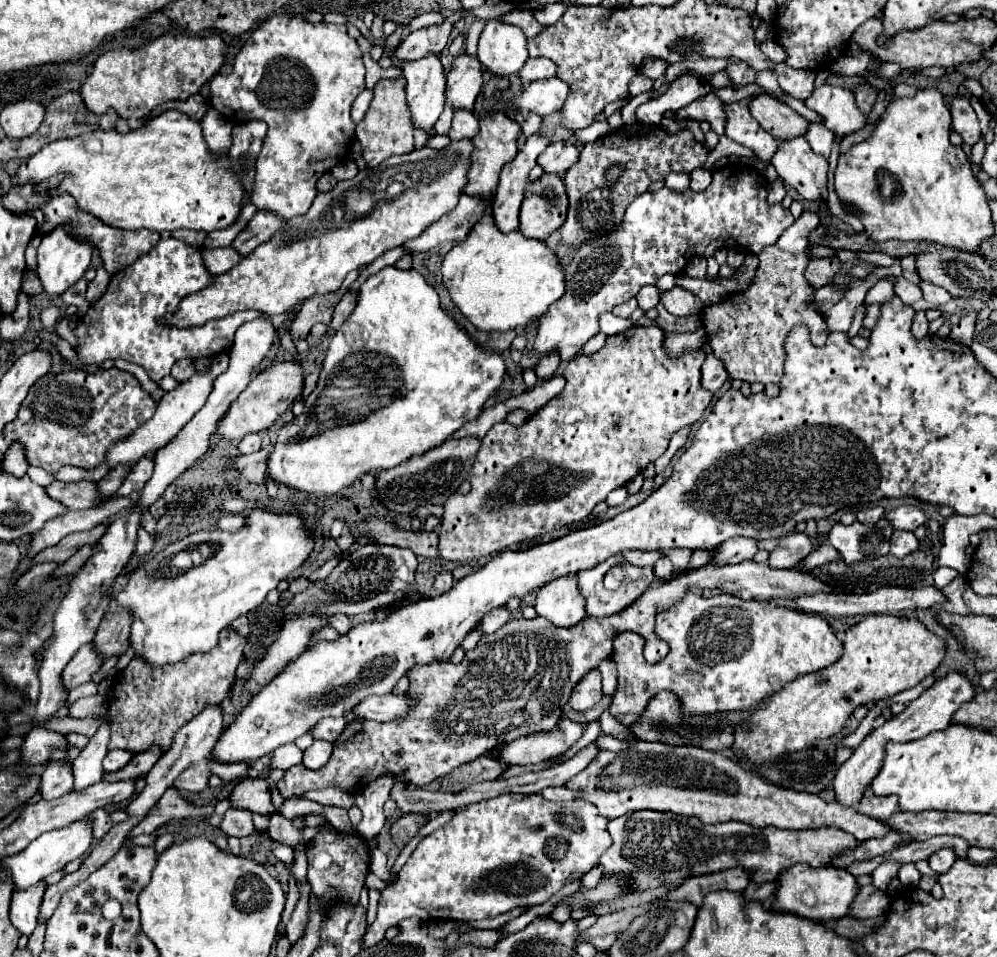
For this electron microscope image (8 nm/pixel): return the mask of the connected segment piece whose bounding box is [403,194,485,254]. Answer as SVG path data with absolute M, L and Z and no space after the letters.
M461 194L459 204L451 212L443 214L417 240L407 240L407 244L403 244L403 248L409 254L415 254L415 252L427 252L443 242L463 240L475 226L475 220L481 218L483 210L485 210L485 204L479 198Z

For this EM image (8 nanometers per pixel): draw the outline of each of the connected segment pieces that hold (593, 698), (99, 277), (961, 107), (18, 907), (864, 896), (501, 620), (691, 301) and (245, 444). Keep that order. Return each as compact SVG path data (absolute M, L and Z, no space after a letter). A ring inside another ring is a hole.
M593 670L575 686L575 692L571 692L569 706L577 712L583 712L583 710L595 706L601 700L601 696L603 696L601 694L601 676L599 676L599 670Z
M103 267L96 269L95 278L88 283L87 290L85 293L86 299L92 304L95 303L99 298L106 292L111 276Z
M957 96L957 98L953 100L951 116L953 116L951 130L959 132L959 134L963 136L963 142L965 142L965 144L969 144L969 146L977 144L977 140L981 138L979 120L977 120L977 114L975 114L975 110L971 108L971 104L969 104L967 98Z
M39 882L33 888L27 890L15 890L13 902L11 902L11 924L23 934L31 936L37 928L37 914L39 904L45 894L45 884Z
M863 886L859 888L855 900L851 902L849 916L853 918L877 918L887 910L889 904L889 894L877 890L875 886Z
M507 606L495 608L495 612L487 612L487 616L483 616L483 620L479 622L479 628L475 628L475 630L481 634L493 634L501 626L505 626L511 618L513 618L513 612L509 612Z
M671 288L661 292L661 304L669 314L675 316L691 316L703 308L699 298L687 292L685 288Z
M257 432L253 434L247 434L241 444L239 444L239 452L241 454L251 454L251 452L257 452L261 448L261 436Z

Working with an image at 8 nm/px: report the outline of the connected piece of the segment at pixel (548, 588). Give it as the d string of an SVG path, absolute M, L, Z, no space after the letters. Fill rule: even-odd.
M565 576L563 580L551 580L551 584L545 584L537 594L535 610L559 628L579 624L585 618L585 602L579 594L577 580Z

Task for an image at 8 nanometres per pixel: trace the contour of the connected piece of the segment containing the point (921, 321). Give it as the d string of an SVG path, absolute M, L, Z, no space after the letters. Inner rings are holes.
M917 312L915 318L913 318L913 328L911 328L913 336L917 340L923 340L927 334L929 334L929 322L925 318L925 312Z

